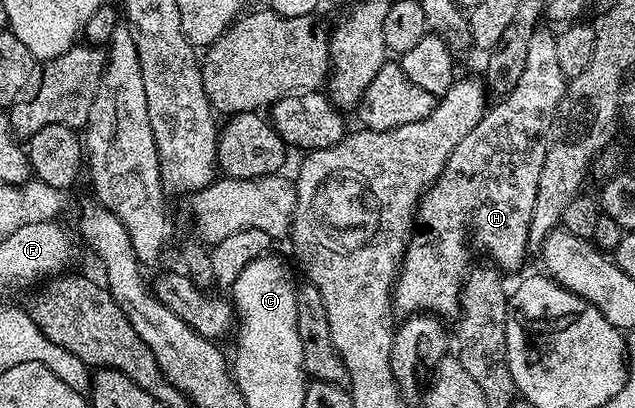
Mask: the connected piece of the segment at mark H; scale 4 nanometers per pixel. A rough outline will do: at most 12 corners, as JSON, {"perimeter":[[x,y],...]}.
{"perimeter":[[556,33],[421,195],[397,314],[455,318],[472,237],[516,269],[548,128]]}

